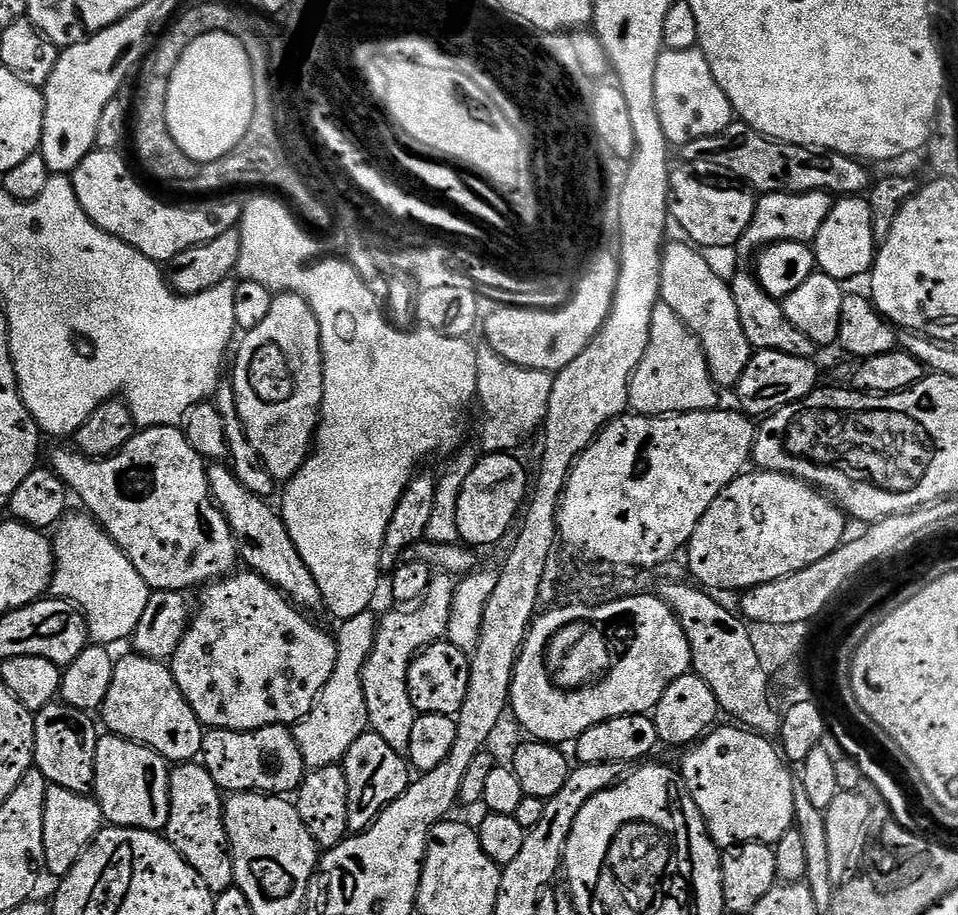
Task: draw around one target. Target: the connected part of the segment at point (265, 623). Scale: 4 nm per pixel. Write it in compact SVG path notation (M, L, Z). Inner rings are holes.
M251 570L243 571L237 571L235 574L229 574L215 582L209 583L201 591L205 592L200 596L200 604L198 600L198 607L195 609L192 623L184 631L184 637L178 646L178 650L170 657L172 673L182 690L182 694L186 698L186 702L190 702L194 714L200 719L205 729L229 728L235 732L249 732L250 730L258 730L266 726L274 726L275 724L295 726L299 720L306 718L306 714L310 714L314 702L320 696L320 691L326 686L326 682L330 682L330 674L334 674L334 662L336 661L335 639L331 635L327 636L318 625L311 624L304 617L307 615L297 608L284 593L279 592L270 581L265 580L264 577Z

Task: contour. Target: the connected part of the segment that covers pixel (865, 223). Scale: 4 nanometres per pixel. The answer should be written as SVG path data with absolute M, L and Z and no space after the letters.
M860 196L837 199L826 222L822 222L822 230L818 230L814 251L817 269L830 278L847 282L855 276L867 277L872 271L872 263L876 260L878 251L874 236L874 218L869 201Z

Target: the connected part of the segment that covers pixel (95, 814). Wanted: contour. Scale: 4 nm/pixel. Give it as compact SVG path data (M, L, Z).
M49 784L46 790L46 810L42 814L42 846L47 875L63 878L88 849L106 821L100 804L91 795L66 790L66 786Z

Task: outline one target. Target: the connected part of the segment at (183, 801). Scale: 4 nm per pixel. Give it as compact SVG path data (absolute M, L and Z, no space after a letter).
M189 762L177 764L171 769L168 777L170 786L170 818L166 829L166 838L182 854L182 858L206 882L206 886L213 894L225 892L227 888L235 885L234 862L232 861L232 849L228 847L228 835L224 829L224 801L222 789L216 785L214 778L204 769L203 763Z

